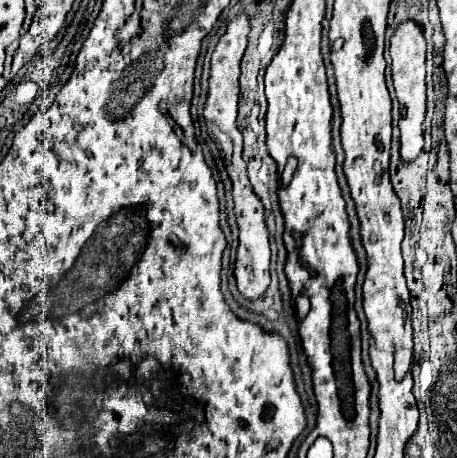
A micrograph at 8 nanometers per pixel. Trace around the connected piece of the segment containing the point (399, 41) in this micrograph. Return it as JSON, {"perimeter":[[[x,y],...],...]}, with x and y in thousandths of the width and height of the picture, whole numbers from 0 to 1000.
{"perimeter":[[[877,48],[869,70],[856,83],[856,153],[860,153],[860,183],[864,201],[877,227],[877,345],[886,354],[908,349],[926,328],[926,262],[930,262],[930,83],[921,74],[921,61],[908,48]]]}

